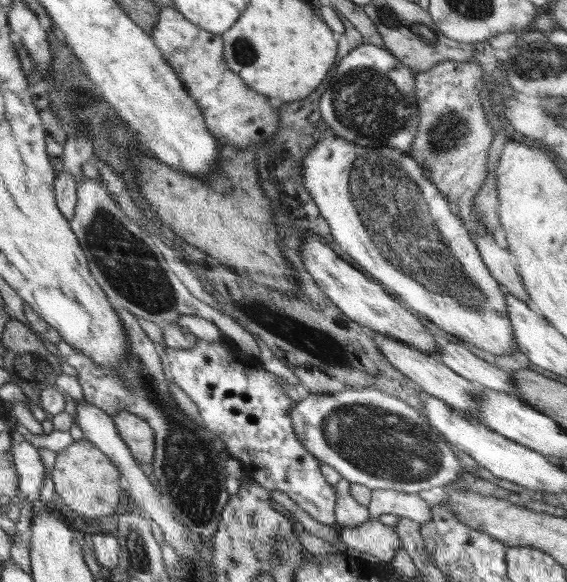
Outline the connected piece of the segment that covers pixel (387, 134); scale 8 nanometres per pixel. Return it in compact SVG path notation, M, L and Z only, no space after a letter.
M362 43L342 58L326 92L320 112L329 132L358 146L392 147L410 154L419 125L415 74L386 48Z

